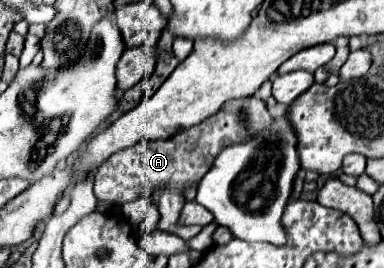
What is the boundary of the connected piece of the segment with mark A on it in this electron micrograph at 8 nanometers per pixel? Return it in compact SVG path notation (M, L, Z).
M256 94L248 98L234 98L228 100L218 114L206 118L198 126L192 126L188 130L182 130L166 140L140 140L132 148L124 148L120 152L114 152L96 172L94 178L94 194L102 202L110 202L116 206L122 206L126 202L134 202L140 198L146 190L152 190L152 198L160 212L160 230L174 232L184 240L194 238L202 227L178 226L176 220L180 216L182 206L186 204L184 190L186 188L198 188L202 178L212 168L216 156L238 142L250 140L260 134L260 130L266 130L274 118L266 110L264 100L260 100Z

